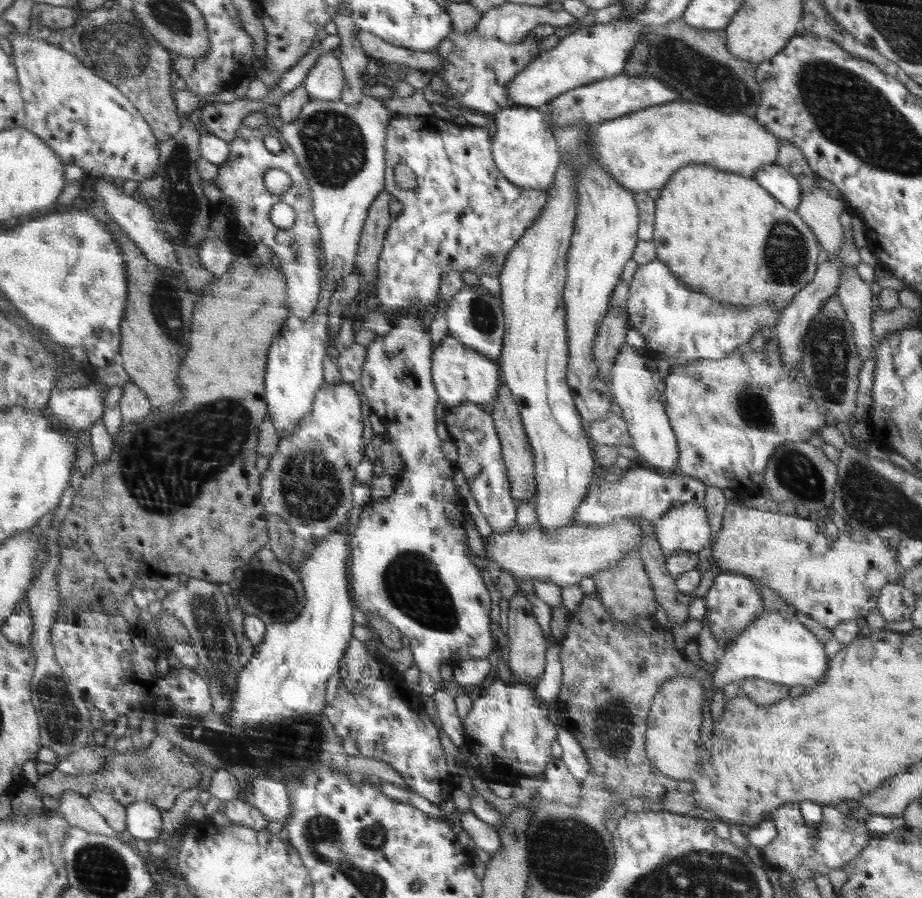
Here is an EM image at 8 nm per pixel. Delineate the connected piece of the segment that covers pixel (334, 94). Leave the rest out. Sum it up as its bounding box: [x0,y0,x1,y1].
[303,53,344,101]

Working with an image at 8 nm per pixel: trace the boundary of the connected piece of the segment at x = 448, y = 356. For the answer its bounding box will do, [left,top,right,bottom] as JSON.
[431,337,503,407]

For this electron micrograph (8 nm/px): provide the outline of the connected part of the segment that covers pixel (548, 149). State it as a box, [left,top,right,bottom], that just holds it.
[493,106,561,189]

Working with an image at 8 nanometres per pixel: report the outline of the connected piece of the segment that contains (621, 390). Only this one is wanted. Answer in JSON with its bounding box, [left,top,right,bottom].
[611,344,680,472]

